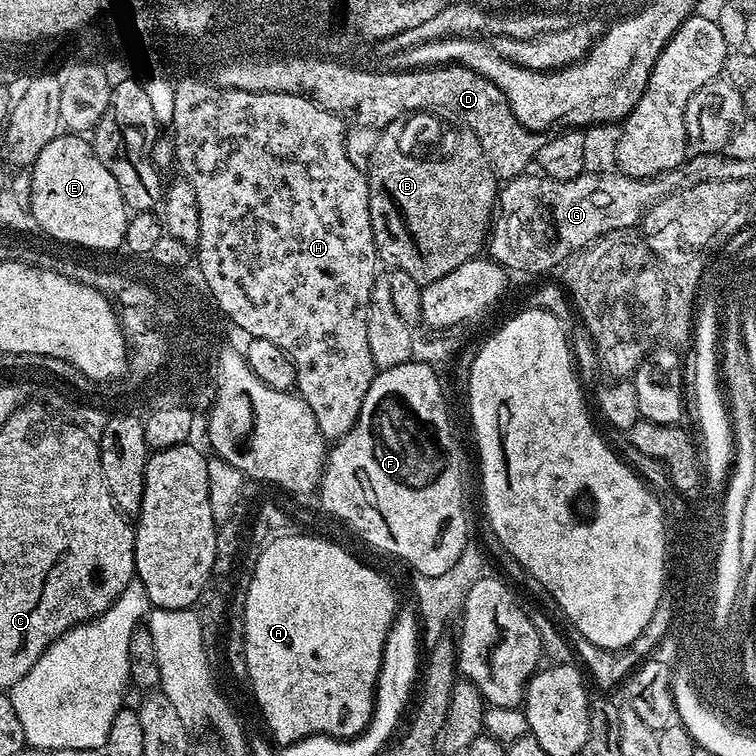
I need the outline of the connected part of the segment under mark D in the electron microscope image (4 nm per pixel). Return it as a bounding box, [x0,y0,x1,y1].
[380,64,546,178]

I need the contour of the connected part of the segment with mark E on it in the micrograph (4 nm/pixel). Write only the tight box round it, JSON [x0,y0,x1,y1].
[27,134,130,250]

